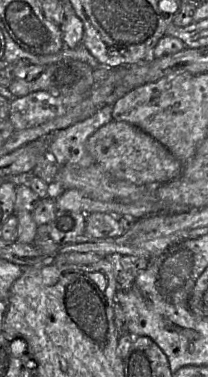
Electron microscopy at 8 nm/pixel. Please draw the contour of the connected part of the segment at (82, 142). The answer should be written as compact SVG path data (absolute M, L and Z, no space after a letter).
M113 104L105 105L91 117L57 130L47 137L47 153L58 167L77 165L85 168L94 164L86 142L100 127L113 120L112 111Z

